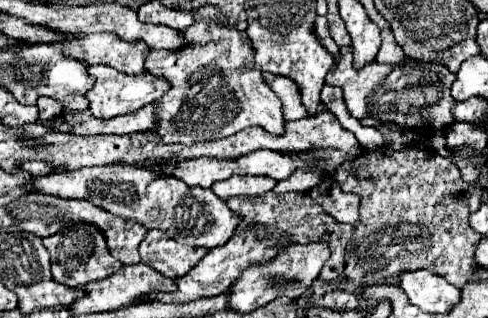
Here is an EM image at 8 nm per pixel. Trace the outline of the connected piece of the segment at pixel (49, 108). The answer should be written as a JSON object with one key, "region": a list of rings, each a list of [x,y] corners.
{"region":[[[40,96],[38,98],[38,110],[40,110],[40,122],[46,122],[46,120],[54,120],[54,116],[60,116],[62,114],[62,104],[58,104],[56,100],[50,100],[50,98],[44,98]]]}

